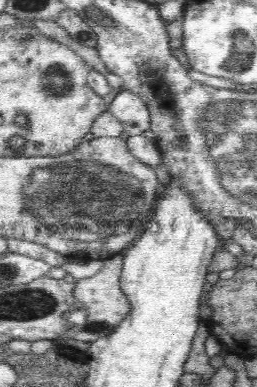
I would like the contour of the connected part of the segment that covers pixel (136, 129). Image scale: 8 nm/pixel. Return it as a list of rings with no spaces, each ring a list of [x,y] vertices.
[[[126,89],[114,91],[107,103],[108,111],[124,125],[124,131],[131,136],[143,135],[151,127],[151,118],[146,103]]]

